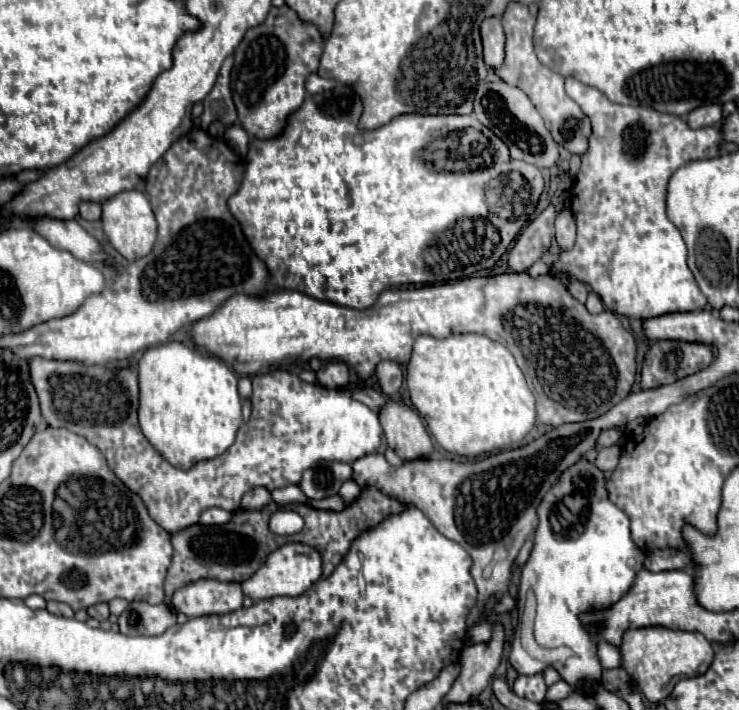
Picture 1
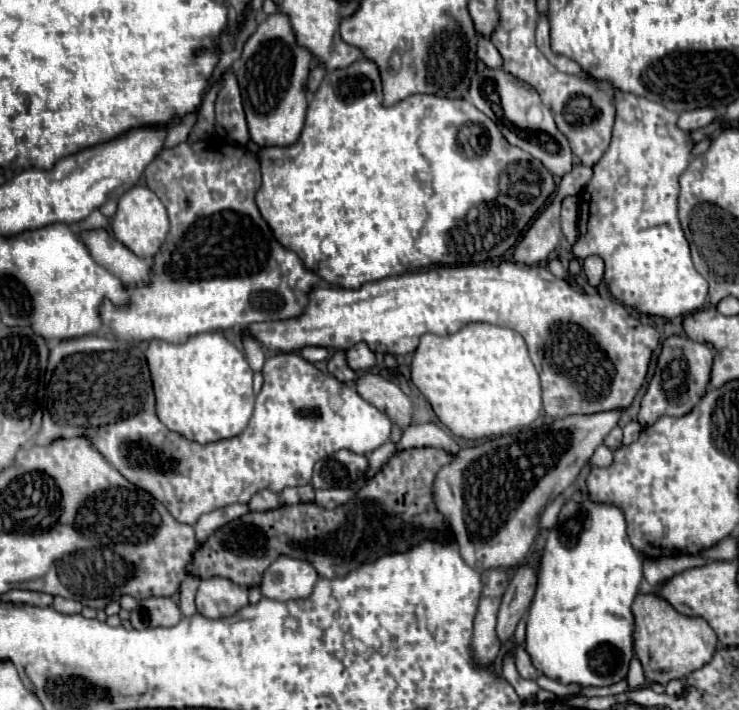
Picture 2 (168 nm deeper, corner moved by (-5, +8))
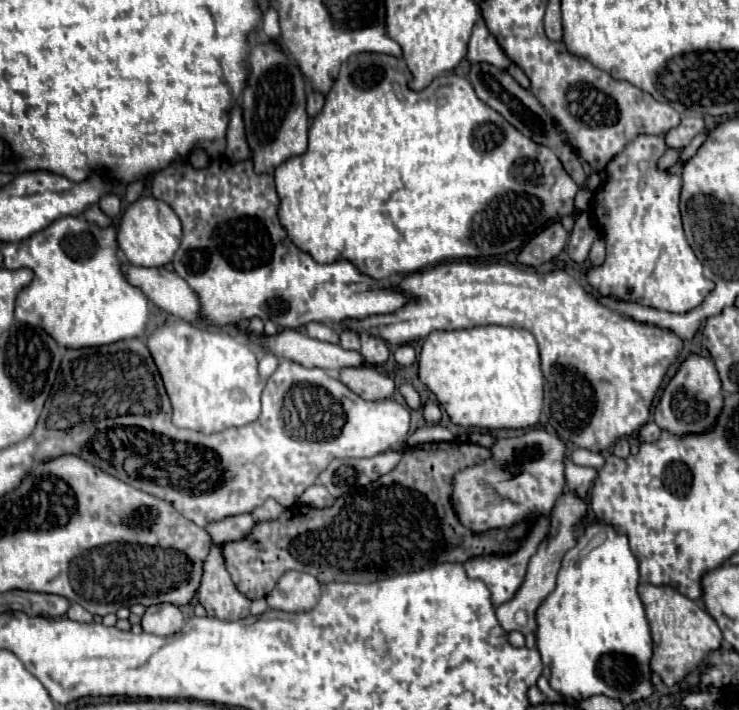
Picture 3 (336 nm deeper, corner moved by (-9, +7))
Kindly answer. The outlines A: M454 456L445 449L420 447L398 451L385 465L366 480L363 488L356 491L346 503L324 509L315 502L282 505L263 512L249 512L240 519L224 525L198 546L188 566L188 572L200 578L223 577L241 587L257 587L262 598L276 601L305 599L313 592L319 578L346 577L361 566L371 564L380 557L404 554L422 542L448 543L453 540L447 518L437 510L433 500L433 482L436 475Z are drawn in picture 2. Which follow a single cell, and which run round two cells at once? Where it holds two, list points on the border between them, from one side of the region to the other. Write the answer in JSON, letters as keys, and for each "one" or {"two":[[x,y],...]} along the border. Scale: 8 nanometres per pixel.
{"A":{"two":[[319,577],[307,561],[282,556],[277,558],[267,568],[258,587]]}}

